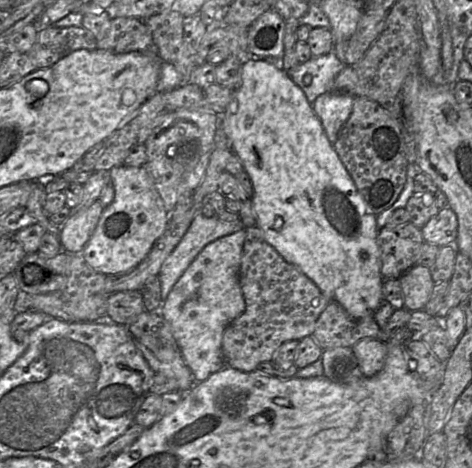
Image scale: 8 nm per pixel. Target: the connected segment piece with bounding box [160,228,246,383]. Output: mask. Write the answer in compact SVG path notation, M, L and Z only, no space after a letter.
M243 228L207 244L175 283L160 308L196 383L205 381L225 366L223 333L245 309L239 280L245 238L246 229Z

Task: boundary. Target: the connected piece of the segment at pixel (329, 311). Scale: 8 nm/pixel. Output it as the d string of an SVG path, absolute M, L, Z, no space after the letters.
M330 301L320 314L312 337L324 350L352 347L363 338L375 338L385 343L390 338L379 328L374 315L354 318L336 301Z

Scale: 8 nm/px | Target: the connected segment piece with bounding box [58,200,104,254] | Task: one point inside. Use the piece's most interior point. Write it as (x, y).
(74, 234)

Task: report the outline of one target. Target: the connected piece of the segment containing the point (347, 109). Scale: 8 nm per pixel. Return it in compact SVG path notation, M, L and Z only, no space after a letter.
M330 91L317 97L311 104L327 138L333 145L338 134L352 113L354 96L343 91Z

